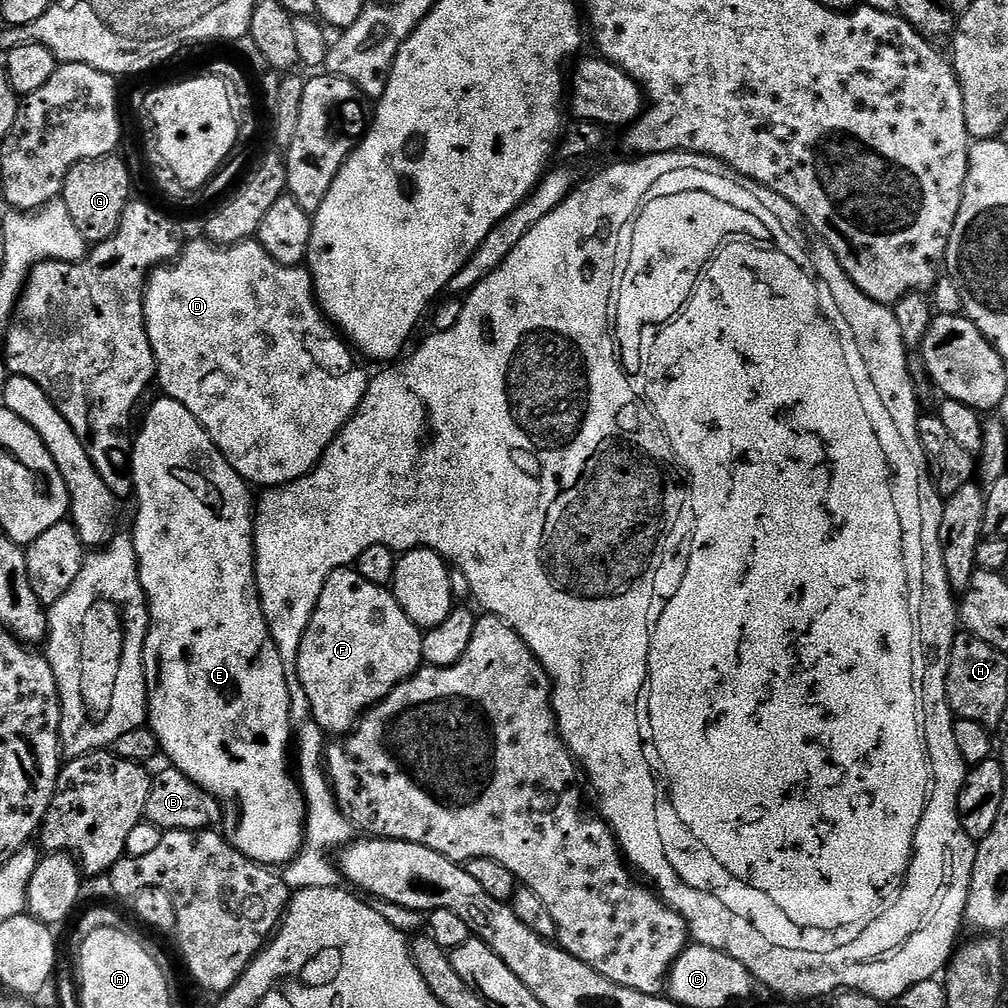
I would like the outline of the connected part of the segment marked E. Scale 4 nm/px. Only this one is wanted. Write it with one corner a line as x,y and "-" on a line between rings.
167,398
159,399
149,406
148,413
144,416
144,425
141,428
139,425
132,446
132,487
134,489
134,501
136,500
136,525
130,529
130,535
134,542
136,557
138,558
138,578
142,582
142,590
144,591
145,598
148,600
148,637
144,643
144,677
148,683
148,718
146,724
152,733
156,735
156,740
160,744
160,752
163,755
168,755
167,763
171,767
177,768
182,774
186,774
186,778
190,778
190,782
194,782
199,788
206,790
220,803
222,825
224,824
222,832
223,835
228,837
228,841
242,854
246,854
246,858
257,860
257,862
265,866
283,866
289,860
294,859
300,853
302,845
304,845
304,796
300,793
297,777
290,767
290,745
293,743
294,733
292,730
292,711
290,710
290,690
286,690
286,678
288,677
289,669
286,667
282,654
278,654
278,646
274,646
274,638
268,629
268,623
260,605
258,586
256,585
256,544
252,540
252,533
254,531
254,492
252,496
251,490
253,491
253,489
250,487
249,481
243,480
232,469
230,462
226,462
226,458
220,453
218,446
214,446
210,434
206,434
206,430
198,422
198,418
194,418
194,414
190,414
190,410
186,410
186,406
182,406
182,402

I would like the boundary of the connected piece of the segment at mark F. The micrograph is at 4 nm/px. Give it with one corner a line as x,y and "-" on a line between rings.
351,567
331,572
322,586
318,606
302,634
302,646
294,660
294,671
306,690
310,711
325,734
347,734
356,721
380,700
385,700
403,680
419,672
424,664
424,632
398,606
396,597
385,585
366,582

